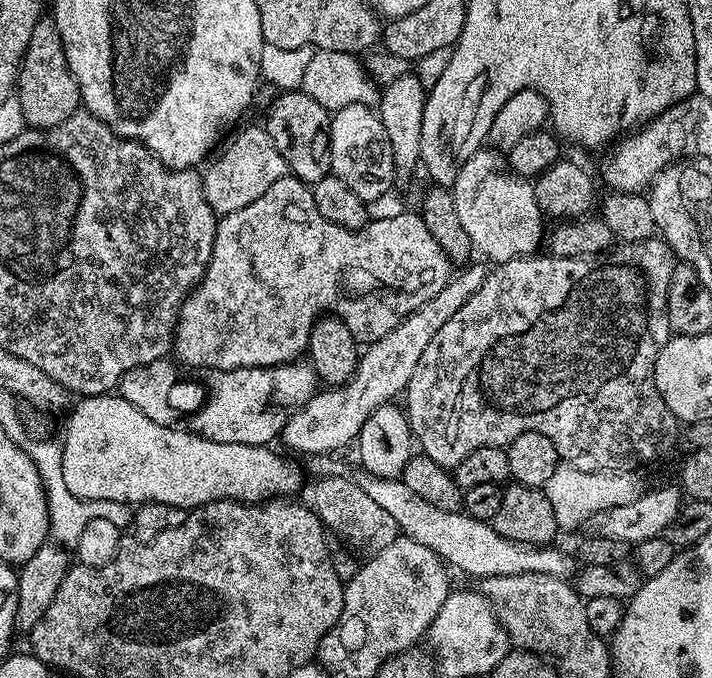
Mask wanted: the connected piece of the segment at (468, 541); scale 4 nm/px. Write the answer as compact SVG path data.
M361 475L358 483L390 518L394 518L397 529L403 535L409 536L414 542L422 542L422 546L430 546L434 554L438 554L445 565L457 568L468 576L483 578L486 576L505 576L506 574L550 574L568 578L573 575L572 560L564 552L559 552L556 546L537 546L534 544L519 544L510 542L510 538L502 538L492 529L487 520L475 520L468 513L461 510L451 512L442 510L438 506L430 506L410 486L406 486L403 479L378 478L377 476Z

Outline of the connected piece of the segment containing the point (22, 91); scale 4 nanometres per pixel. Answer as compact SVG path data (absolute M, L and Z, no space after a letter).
M41 18L30 34L26 54L20 63L20 75L16 78L14 99L22 106L24 122L28 128L53 128L70 118L81 107L80 91L74 74L66 62L66 50L62 38L51 18Z

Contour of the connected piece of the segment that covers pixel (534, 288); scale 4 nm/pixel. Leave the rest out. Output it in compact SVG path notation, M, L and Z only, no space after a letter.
M662 238L639 240L638 242L617 243L611 250L599 256L583 256L582 258L566 258L551 254L533 254L531 256L517 256L514 260L497 263L496 268L485 275L482 286L430 338L430 346L426 346L422 358L418 358L418 367L410 378L406 389L408 404L408 425L412 427L412 434L419 451L428 456L438 466L455 470L474 450L482 446L504 448L518 434L537 432L546 434L550 442L554 442L554 450L558 450L561 461L578 470L587 472L631 472L639 469L639 464L648 464L656 460L672 443L678 440L678 421L676 415L666 406L662 394L656 385L656 359L658 354L673 335L670 318L666 314L666 298L670 290L670 278L677 266L677 259L672 254L672 248Z

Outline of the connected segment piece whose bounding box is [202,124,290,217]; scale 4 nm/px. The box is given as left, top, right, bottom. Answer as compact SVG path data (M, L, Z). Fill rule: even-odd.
M252 124L244 128L236 136L236 141L209 166L203 169L204 197L217 217L229 216L234 210L242 210L242 206L250 206L254 198L260 198L278 178L289 175L287 162L278 154L278 146L274 146L274 138L270 138L267 127Z

